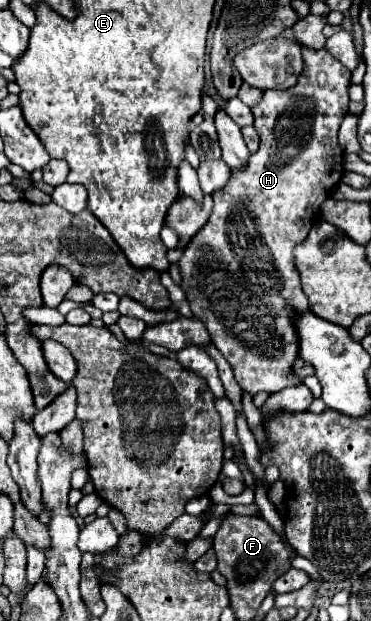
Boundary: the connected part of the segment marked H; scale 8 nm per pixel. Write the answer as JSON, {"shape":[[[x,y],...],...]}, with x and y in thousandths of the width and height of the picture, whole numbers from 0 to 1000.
{"shape":[[[814,76],[814,95],[819,111],[809,127],[825,127],[819,140],[792,137],[782,143],[717,147],[712,159],[679,172],[701,237],[668,253],[652,272],[625,272],[604,304],[577,311],[577,337],[555,362],[518,382],[480,420],[491,465],[512,485],[523,510],[550,517],[571,552],[620,585],[631,610],[679,636],[695,630],[744,633],[776,620],[809,617],[809,610],[787,607],[787,585],[803,575],[803,543],[765,501],[765,485],[782,485],[814,501],[836,501],[836,491],[809,462],[809,440],[792,427],[792,398],[825,388],[841,362],[863,349],[863,330],[927,282],[927,243],[911,233],[911,205],[938,182],[949,118],[879,79]]]}

